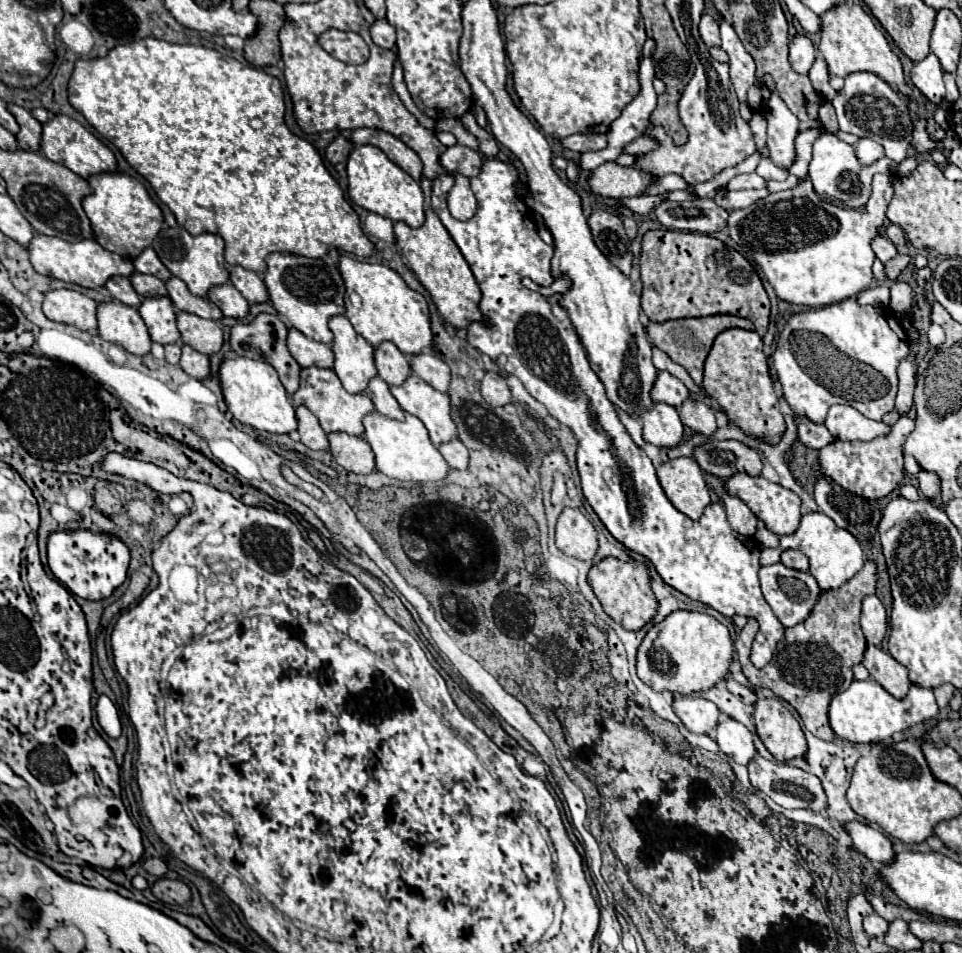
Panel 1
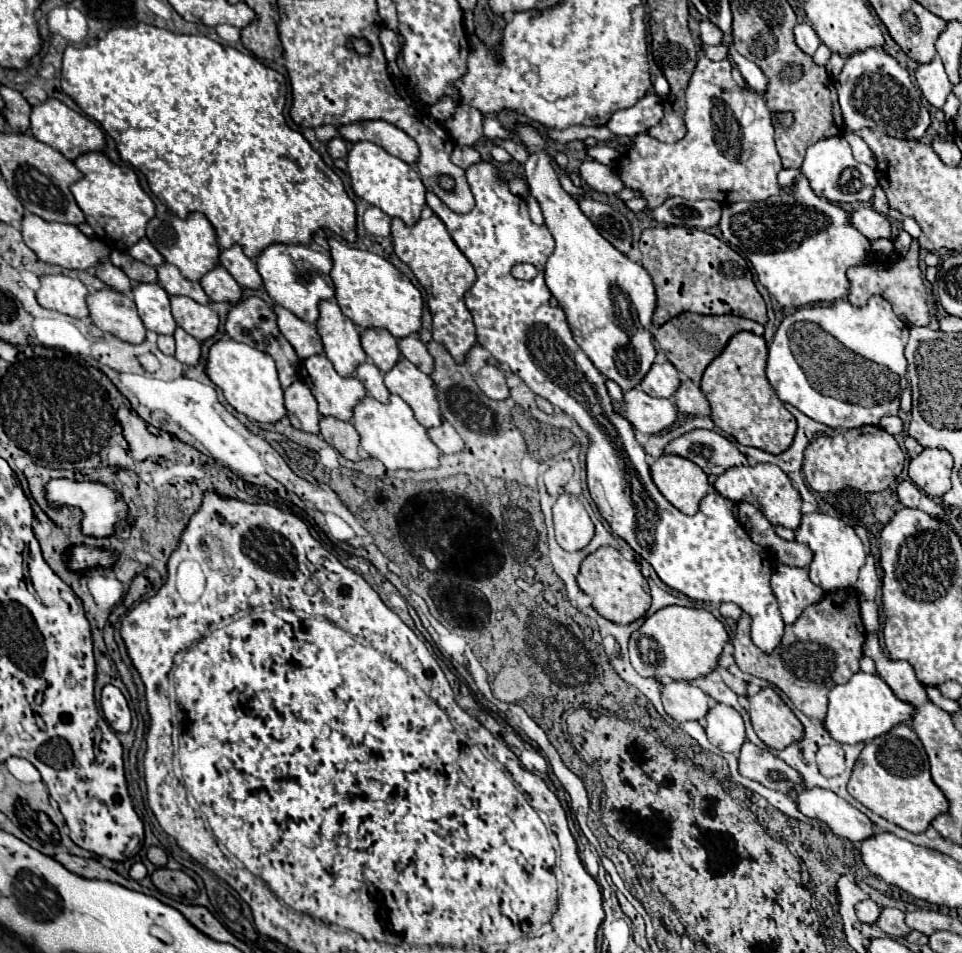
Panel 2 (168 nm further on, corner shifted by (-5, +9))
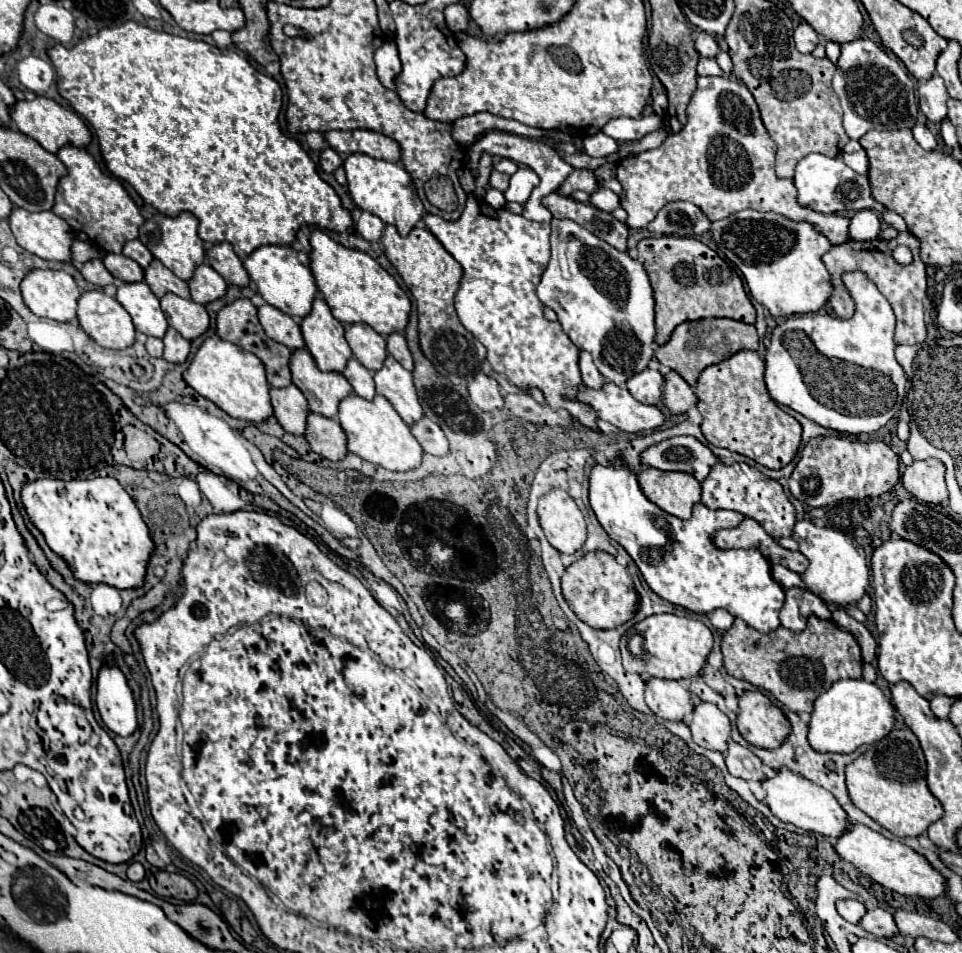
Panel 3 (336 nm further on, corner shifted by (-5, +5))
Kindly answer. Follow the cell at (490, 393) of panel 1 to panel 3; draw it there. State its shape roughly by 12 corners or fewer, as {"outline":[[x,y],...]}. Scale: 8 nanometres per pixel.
{"outline":[[477,372],[469,396],[481,410],[501,410],[495,378]]}

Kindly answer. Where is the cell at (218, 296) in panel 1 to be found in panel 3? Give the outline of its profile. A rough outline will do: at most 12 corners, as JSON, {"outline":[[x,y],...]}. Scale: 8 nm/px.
{"outline":[[209,264],[189,280],[191,300],[209,304],[227,294],[227,282]]}

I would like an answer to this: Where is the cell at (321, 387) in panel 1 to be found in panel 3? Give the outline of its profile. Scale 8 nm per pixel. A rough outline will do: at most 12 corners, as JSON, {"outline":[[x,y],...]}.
{"outline":[[303,348],[291,356],[293,384],[311,412],[333,418],[353,388],[321,372]]}

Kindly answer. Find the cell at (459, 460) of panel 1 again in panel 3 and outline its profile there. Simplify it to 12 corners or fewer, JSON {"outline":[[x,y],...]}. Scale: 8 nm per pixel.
{"outline":[[421,418],[411,432],[427,454],[445,456],[447,436],[439,424]]}

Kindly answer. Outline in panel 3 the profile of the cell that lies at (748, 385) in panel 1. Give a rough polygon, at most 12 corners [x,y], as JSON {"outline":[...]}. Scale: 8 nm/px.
{"outline":[[739,350],[697,382],[701,432],[767,468],[789,464],[801,424]]}

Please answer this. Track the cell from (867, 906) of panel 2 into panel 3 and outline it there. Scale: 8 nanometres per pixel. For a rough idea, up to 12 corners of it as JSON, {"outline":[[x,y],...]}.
{"outline":[[859,900],[837,902],[839,912],[847,922],[859,924],[865,904]]}

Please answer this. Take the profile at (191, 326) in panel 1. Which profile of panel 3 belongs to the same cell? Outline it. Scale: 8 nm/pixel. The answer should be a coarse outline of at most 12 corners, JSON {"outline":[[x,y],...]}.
{"outline":[[175,294],[161,298],[171,328],[195,340],[209,328],[205,306]]}

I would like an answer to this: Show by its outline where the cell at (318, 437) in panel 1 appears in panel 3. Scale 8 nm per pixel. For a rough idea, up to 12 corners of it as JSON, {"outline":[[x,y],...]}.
{"outline":[[295,384],[271,388],[275,418],[289,434],[307,430],[307,398]]}

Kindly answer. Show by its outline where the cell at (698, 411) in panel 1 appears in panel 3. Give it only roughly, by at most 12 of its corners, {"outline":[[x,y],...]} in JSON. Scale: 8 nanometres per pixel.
{"outline":[[669,372],[663,404],[685,414],[697,396],[677,372]]}

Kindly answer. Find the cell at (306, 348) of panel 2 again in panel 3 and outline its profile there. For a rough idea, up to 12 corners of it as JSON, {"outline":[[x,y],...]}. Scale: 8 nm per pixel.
{"outline":[[263,304],[259,322],[289,350],[305,348],[297,320]]}

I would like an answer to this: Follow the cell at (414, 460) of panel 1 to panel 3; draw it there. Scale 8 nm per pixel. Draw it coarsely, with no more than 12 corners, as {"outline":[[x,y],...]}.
{"outline":[[385,396],[341,400],[349,452],[395,472],[423,448]]}

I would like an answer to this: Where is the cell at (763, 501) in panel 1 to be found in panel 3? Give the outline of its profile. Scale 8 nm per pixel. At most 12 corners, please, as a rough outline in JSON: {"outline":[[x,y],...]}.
{"outline":[[717,464],[701,502],[791,536],[795,508],[777,480],[747,464]]}

